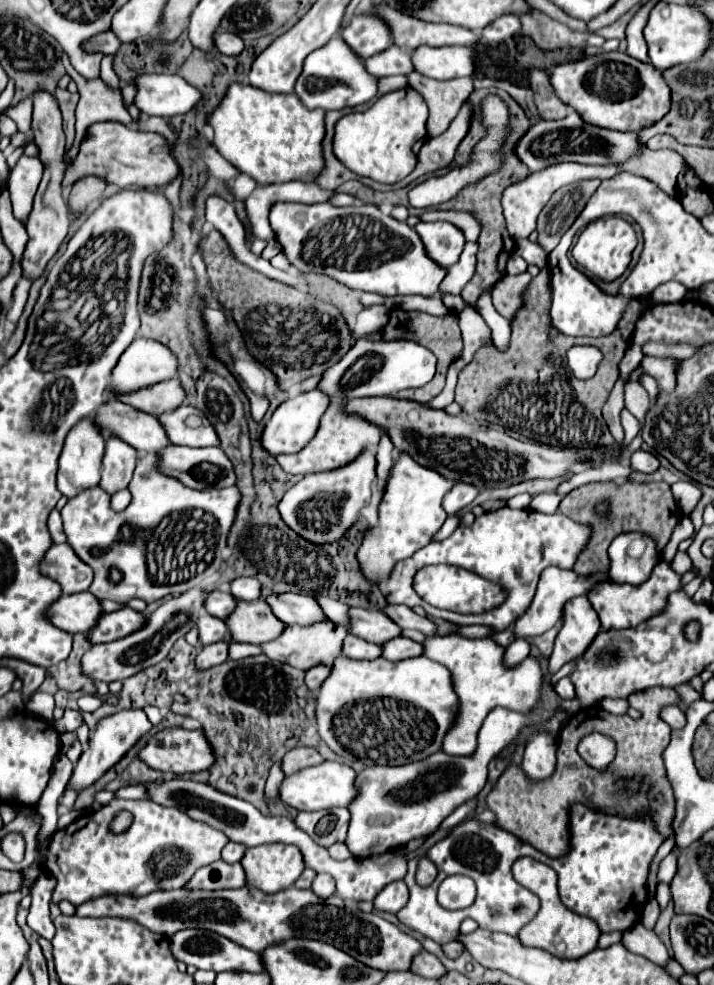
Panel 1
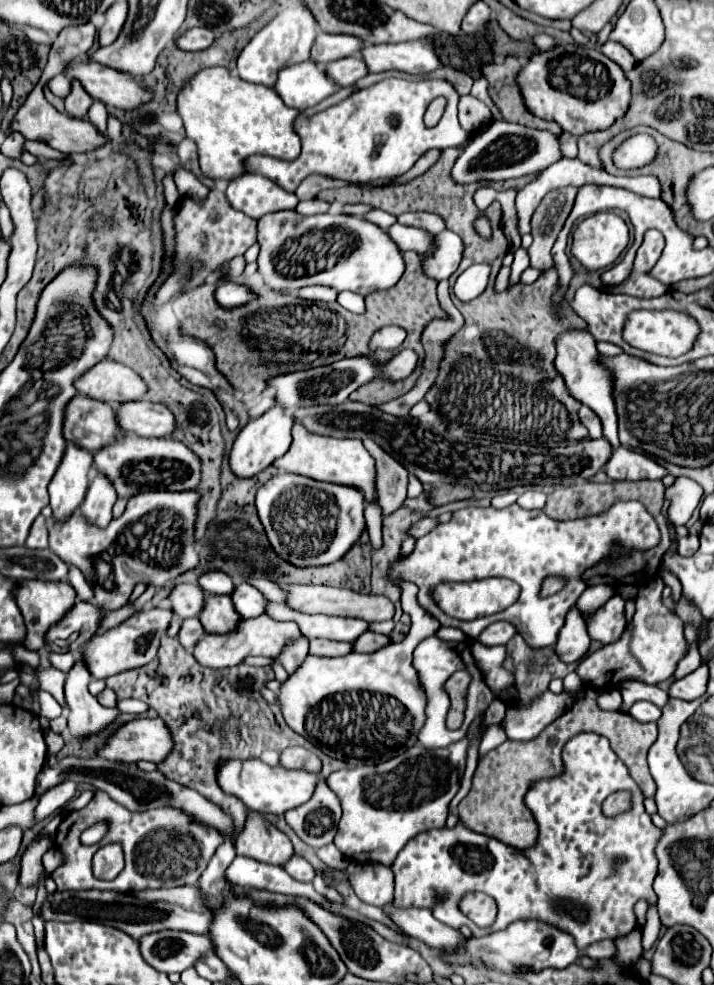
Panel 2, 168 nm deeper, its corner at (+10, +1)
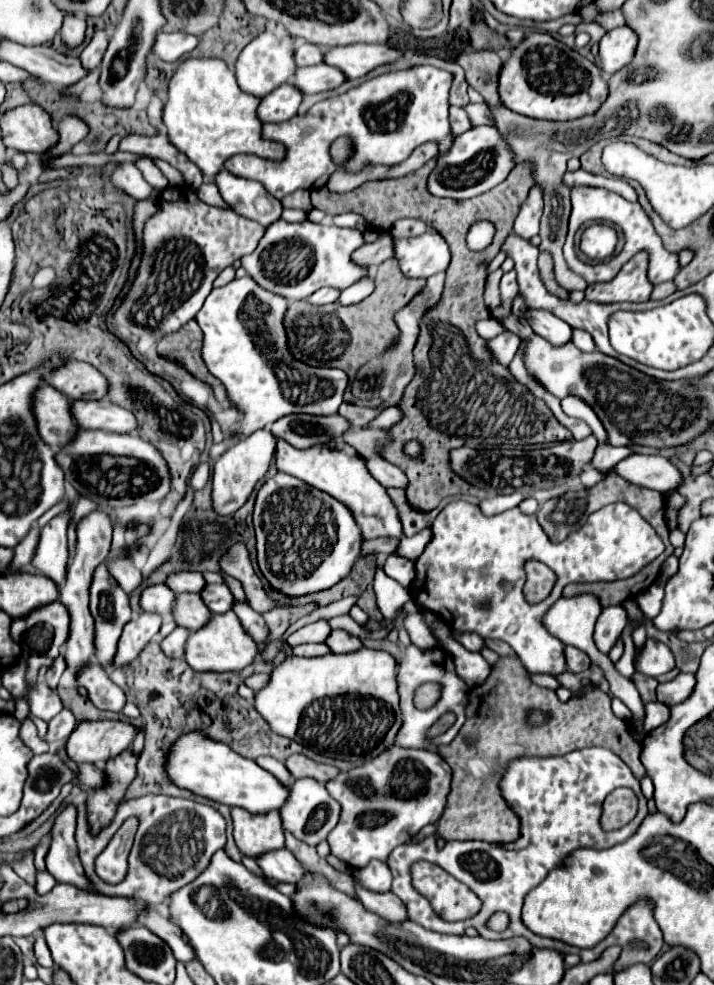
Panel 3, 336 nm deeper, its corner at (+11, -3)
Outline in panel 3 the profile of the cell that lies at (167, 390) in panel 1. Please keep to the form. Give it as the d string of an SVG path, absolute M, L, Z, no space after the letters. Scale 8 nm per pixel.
M70 360L48 376L48 384L72 400L102 400L110 392L108 378L88 362Z

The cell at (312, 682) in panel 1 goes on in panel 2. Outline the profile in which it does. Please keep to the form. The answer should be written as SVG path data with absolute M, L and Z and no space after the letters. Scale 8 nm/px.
M305 638L289 640L289 644L285 644L285 648L281 650L281 656L277 660L289 674L293 674L305 660L307 652L309 652L309 640L305 640Z

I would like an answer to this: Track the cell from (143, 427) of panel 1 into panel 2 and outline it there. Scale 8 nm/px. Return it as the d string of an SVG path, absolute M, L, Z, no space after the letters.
M77 394L65 408L63 436L75 446L95 452L117 436L123 436L123 432L117 426L115 410L109 404Z

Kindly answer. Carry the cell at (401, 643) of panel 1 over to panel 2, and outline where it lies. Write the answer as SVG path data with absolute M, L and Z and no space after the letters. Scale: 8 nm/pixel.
M363 632L355 642L353 642L353 652L375 652L381 646L389 644L389 636L377 634L377 632Z

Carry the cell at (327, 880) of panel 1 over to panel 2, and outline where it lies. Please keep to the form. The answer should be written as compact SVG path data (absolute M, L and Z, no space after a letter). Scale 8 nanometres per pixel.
M291 856L285 864L283 864L283 870L291 876L291 878L295 878L295 880L299 880L299 882L311 882L313 878L315 878L315 870L313 870L313 866L305 860L305 858L301 858L301 856Z

